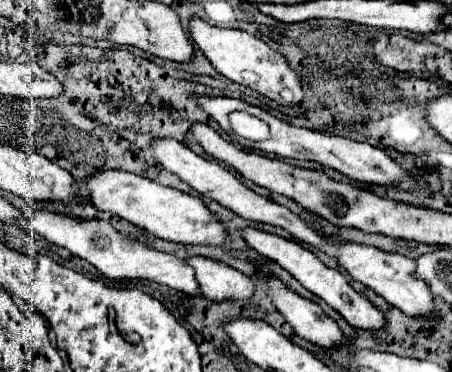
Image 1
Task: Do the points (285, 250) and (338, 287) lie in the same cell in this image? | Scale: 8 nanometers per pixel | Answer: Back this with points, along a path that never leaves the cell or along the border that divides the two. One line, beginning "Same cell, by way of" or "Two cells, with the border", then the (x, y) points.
Same cell, by way of (315, 273)

